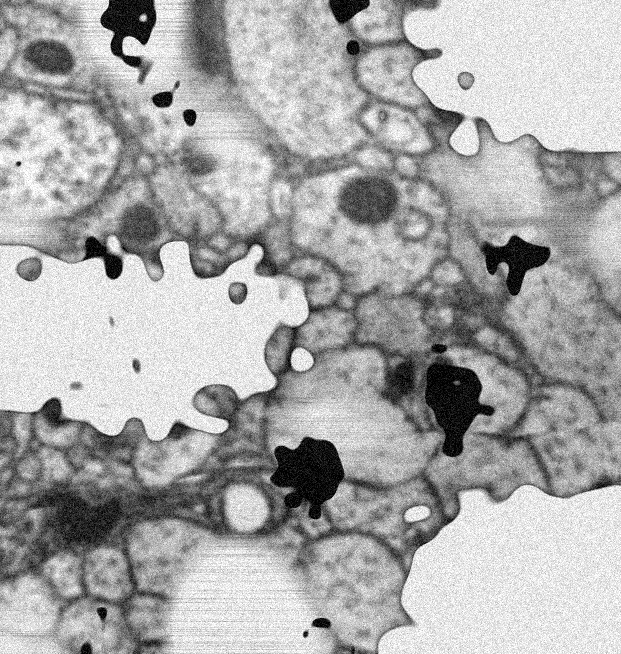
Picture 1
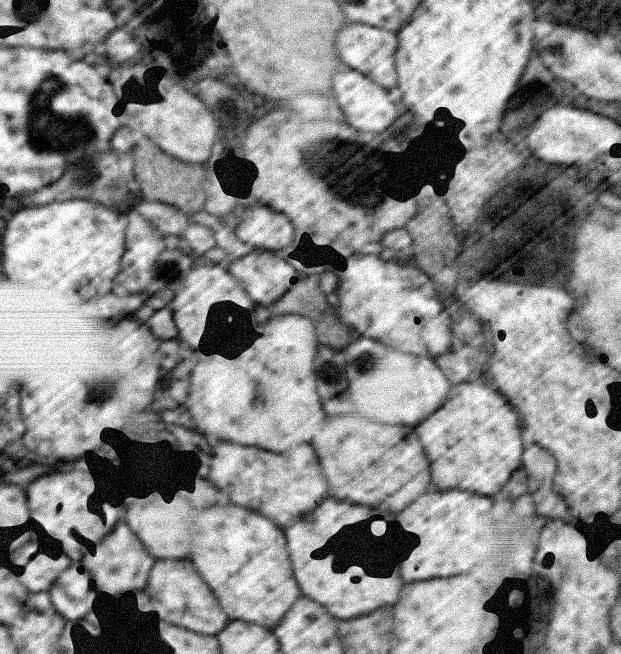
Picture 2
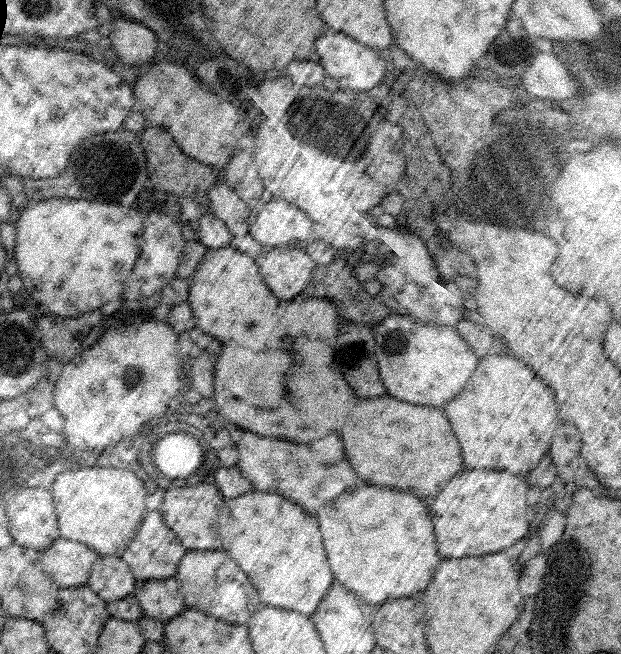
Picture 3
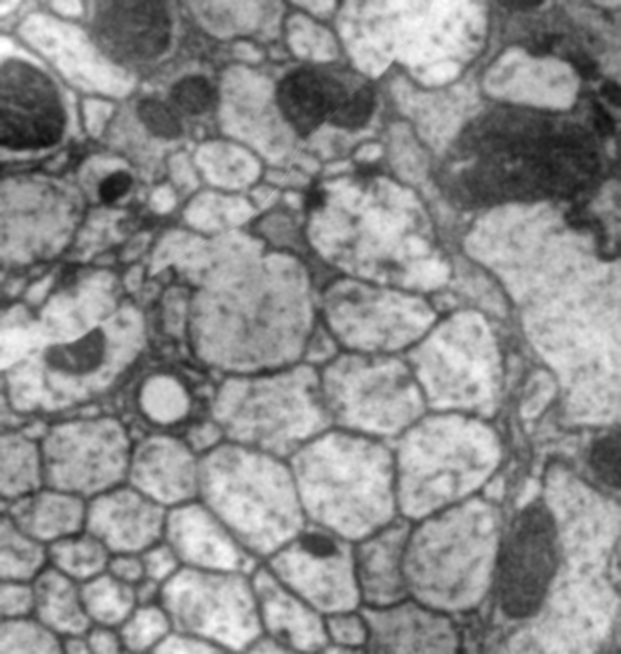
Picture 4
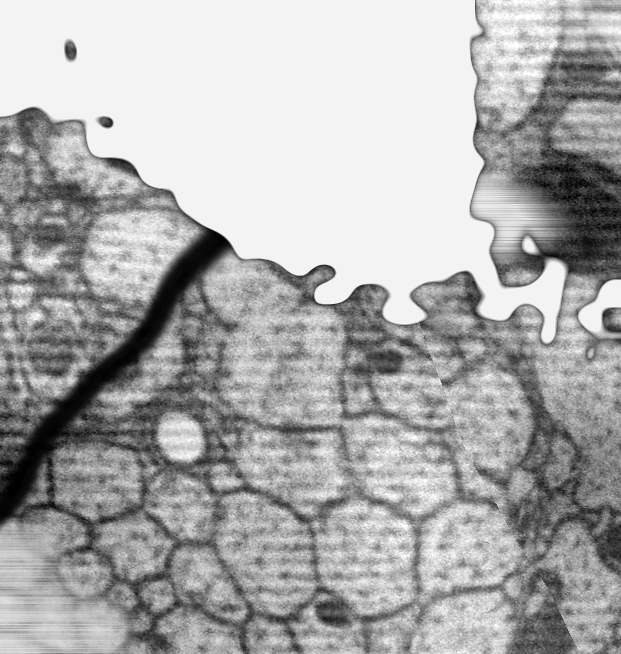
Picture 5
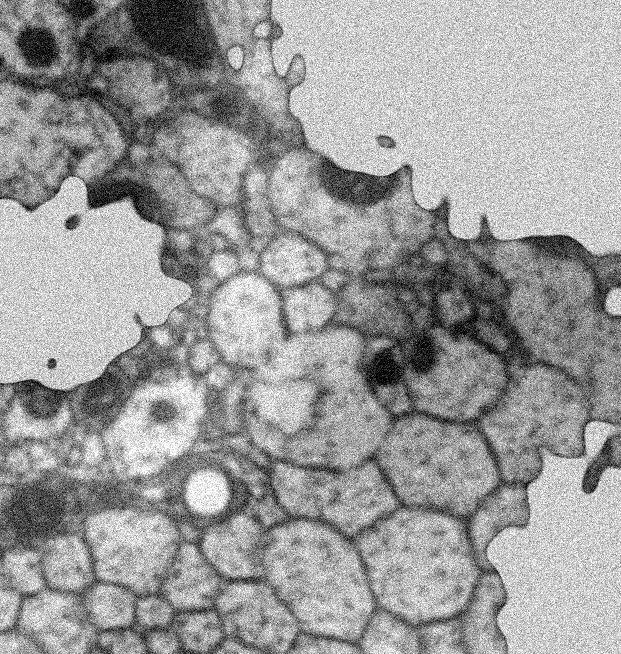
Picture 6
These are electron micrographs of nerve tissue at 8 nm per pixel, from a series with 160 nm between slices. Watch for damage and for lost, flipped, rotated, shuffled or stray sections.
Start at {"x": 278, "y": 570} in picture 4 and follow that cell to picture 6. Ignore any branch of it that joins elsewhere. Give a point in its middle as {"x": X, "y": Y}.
{"x": 388, "y": 644}

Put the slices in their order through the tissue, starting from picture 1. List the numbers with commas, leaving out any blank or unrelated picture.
1, 6, 3, 2, 5, 4

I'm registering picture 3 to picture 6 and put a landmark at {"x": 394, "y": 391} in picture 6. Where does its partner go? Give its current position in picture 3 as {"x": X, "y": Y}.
{"x": 366, "y": 366}

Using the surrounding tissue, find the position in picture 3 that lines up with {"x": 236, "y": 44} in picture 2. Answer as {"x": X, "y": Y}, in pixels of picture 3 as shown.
{"x": 226, "y": 10}

